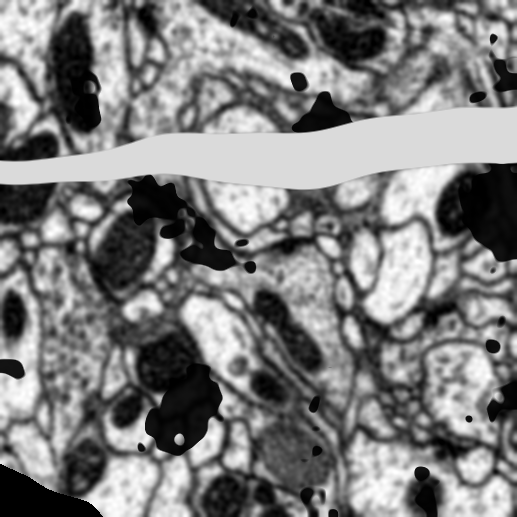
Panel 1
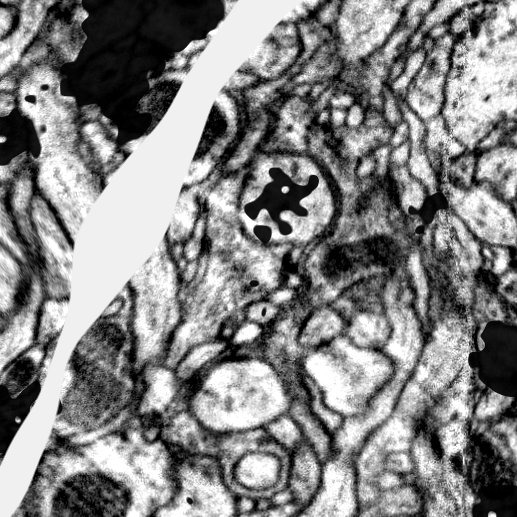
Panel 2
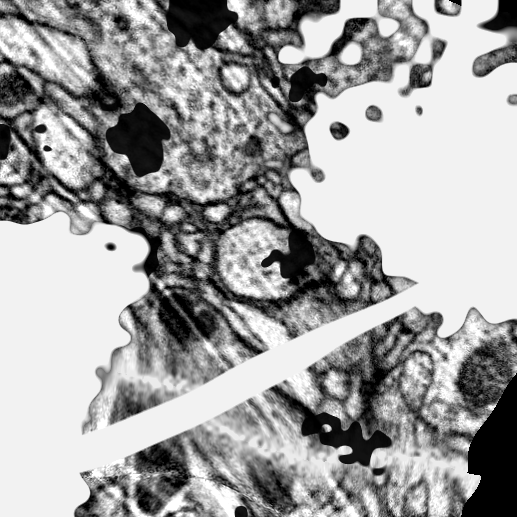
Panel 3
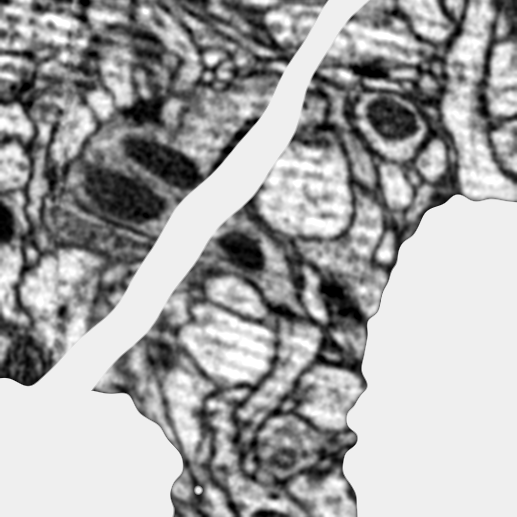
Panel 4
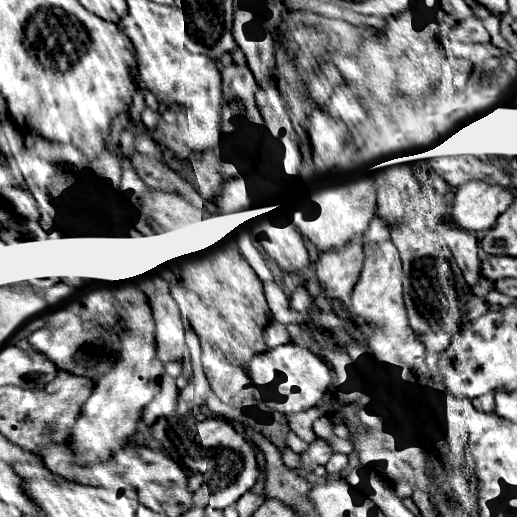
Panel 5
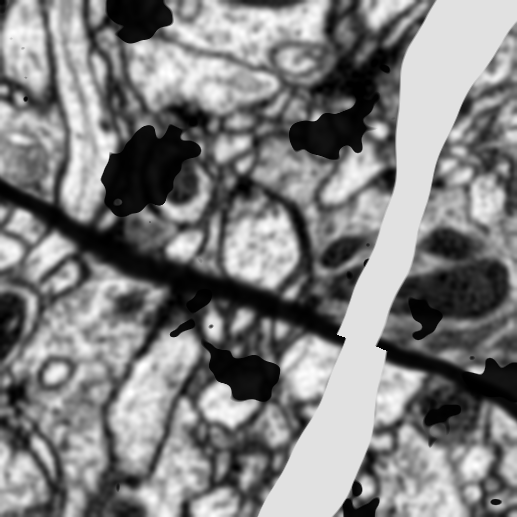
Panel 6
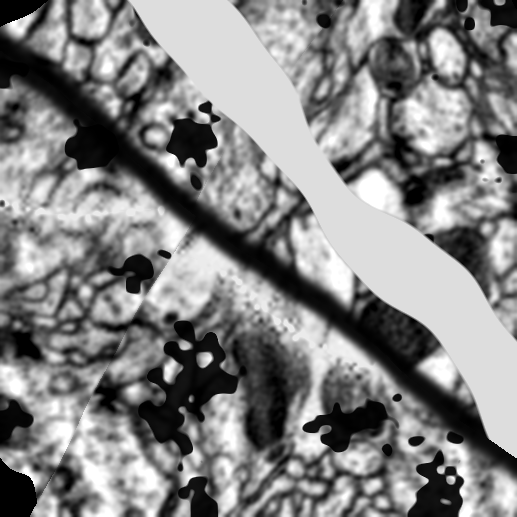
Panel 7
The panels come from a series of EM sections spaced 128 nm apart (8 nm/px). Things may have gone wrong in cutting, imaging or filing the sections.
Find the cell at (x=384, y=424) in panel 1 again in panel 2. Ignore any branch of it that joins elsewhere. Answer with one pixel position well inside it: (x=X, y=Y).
(x=203, y=355)

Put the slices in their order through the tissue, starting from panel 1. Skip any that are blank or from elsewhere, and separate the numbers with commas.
1, 5, 2, 4, 6, 3, 7

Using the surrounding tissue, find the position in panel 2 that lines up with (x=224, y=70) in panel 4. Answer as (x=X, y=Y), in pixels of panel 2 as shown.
(x=344, y=102)

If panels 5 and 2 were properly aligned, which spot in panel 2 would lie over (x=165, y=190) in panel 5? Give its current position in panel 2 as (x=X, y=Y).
(x=167, y=382)

